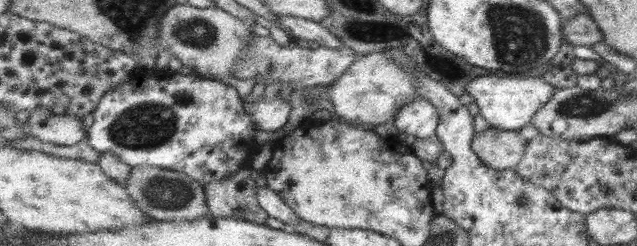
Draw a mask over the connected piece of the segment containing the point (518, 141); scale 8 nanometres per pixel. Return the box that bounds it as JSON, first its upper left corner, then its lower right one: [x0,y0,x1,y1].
[472,126,529,170]

